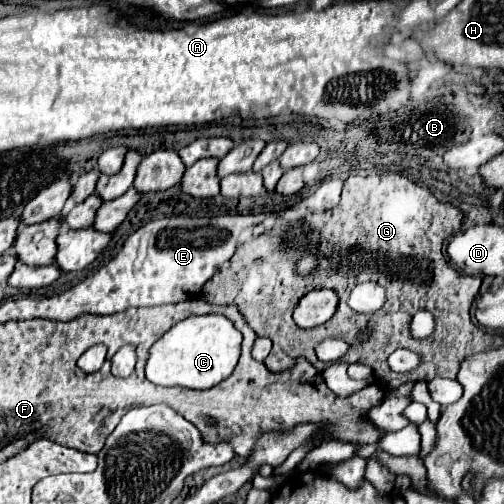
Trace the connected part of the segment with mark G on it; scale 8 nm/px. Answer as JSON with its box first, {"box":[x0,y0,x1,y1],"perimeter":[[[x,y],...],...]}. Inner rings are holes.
{"box":[202,174,502,390],"perimeter":[[[400,174],[350,176],[344,182],[342,200],[336,208],[302,218],[288,210],[276,220],[270,232],[240,246],[234,258],[204,284],[202,298],[212,304],[236,304],[248,326],[258,336],[268,336],[274,342],[272,352],[264,360],[270,370],[286,370],[298,356],[306,356],[322,372],[332,362],[320,362],[316,358],[316,346],[326,338],[342,338],[352,348],[338,362],[362,362],[370,366],[376,382],[386,390],[394,390],[404,382],[430,382],[436,376],[454,380],[466,356],[502,344],[500,336],[480,334],[470,318],[480,278],[464,278],[442,256],[444,240],[454,234],[454,228],[462,226],[462,218],[460,210],[438,202],[426,188]],[[308,242],[314,242],[320,256],[326,258],[326,266],[322,274],[298,278],[292,268],[296,258],[306,252]],[[350,254],[364,254],[370,260],[352,264]],[[364,280],[376,280],[386,288],[384,306],[372,314],[358,314],[348,306],[350,290]],[[314,288],[332,288],[340,298],[338,310],[332,316],[332,332],[322,332],[322,326],[302,330],[292,320],[292,310],[298,300]],[[418,310],[432,312],[436,322],[434,332],[424,340],[410,336],[410,322]],[[368,324],[374,328],[374,336],[358,346],[356,332]],[[398,348],[412,348],[424,362],[406,374],[392,372],[388,356]]]}

